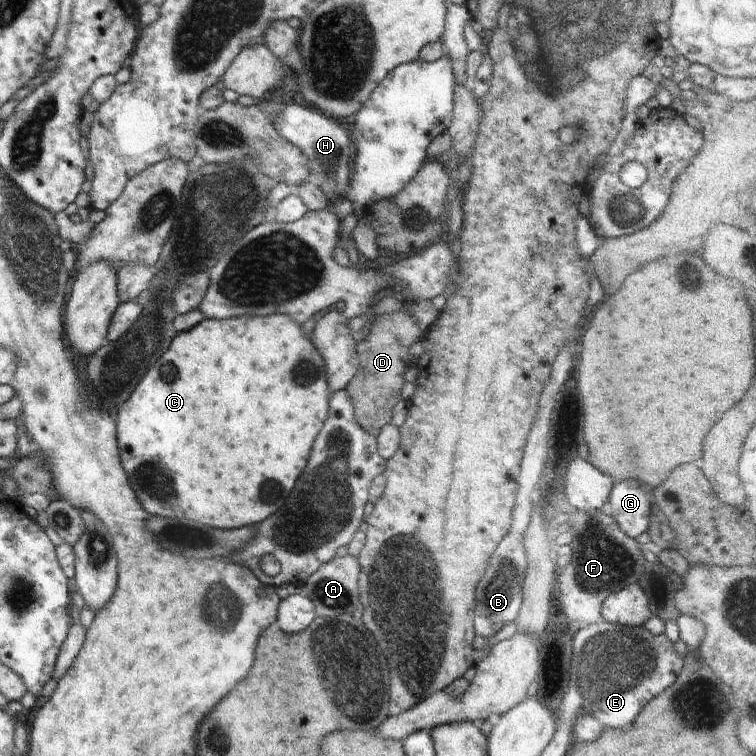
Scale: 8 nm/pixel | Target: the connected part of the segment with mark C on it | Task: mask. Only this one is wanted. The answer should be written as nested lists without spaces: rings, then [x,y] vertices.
[[[277,314],[268,316],[237,316],[224,320],[204,319],[194,328],[178,333],[168,350],[156,365],[141,378],[125,403],[112,411],[117,424],[117,443],[120,460],[129,485],[134,489],[142,508],[149,515],[185,518],[217,529],[237,529],[255,526],[274,514],[286,500],[286,496],[297,483],[298,476],[304,472],[310,448],[328,418],[331,388],[325,369],[325,358],[318,352],[311,338],[304,334],[300,324],[294,324],[291,316]]]

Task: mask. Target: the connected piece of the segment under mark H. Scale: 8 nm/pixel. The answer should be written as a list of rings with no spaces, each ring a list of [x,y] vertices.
[[[300,102],[288,105],[278,117],[270,118],[270,122],[274,124],[280,136],[297,146],[308,159],[310,172],[316,176],[328,204],[331,207],[341,207],[346,200],[351,176],[351,152],[348,145],[352,138],[344,130],[344,126],[338,124],[336,120],[332,122],[332,118],[316,112],[316,108],[304,106]]]

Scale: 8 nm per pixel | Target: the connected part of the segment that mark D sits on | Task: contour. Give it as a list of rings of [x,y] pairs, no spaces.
[[[401,310],[377,315],[376,320],[370,324],[370,334],[366,340],[357,344],[359,367],[344,389],[349,392],[355,404],[355,419],[372,436],[377,437],[381,428],[391,422],[393,406],[402,400],[404,373],[409,364],[413,363],[408,349],[423,336],[424,332],[418,326],[416,318]]]

